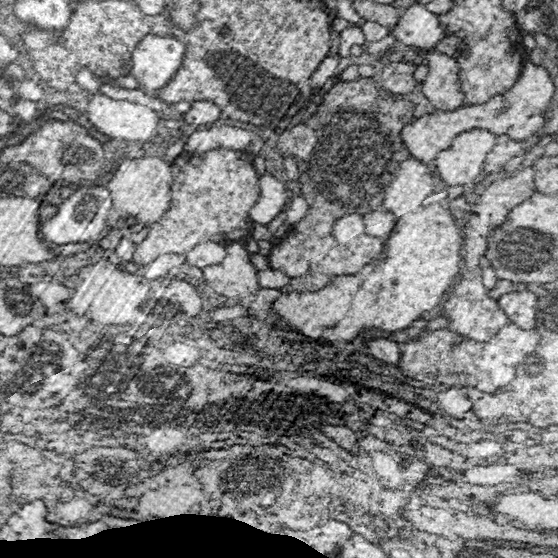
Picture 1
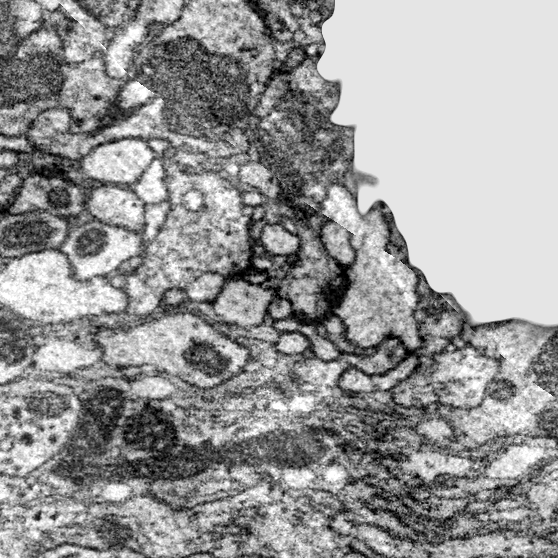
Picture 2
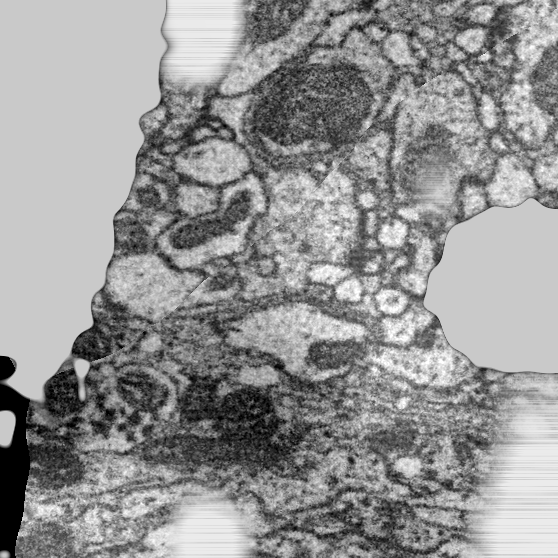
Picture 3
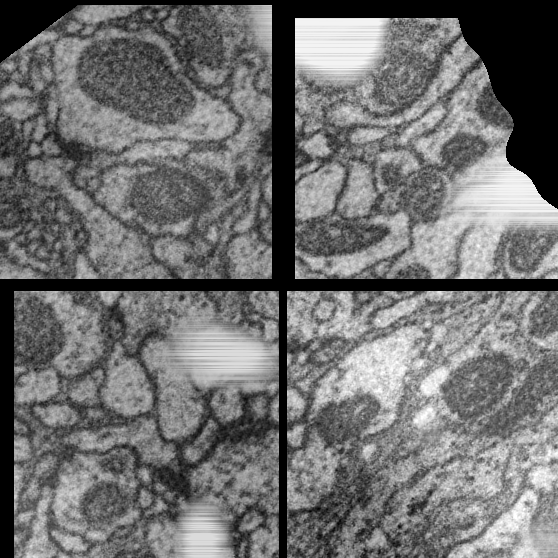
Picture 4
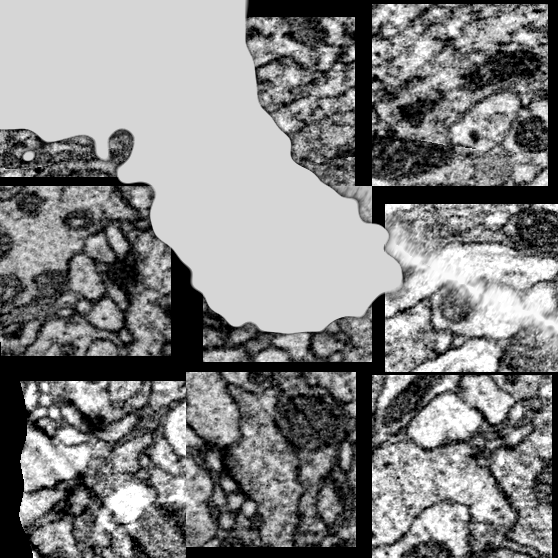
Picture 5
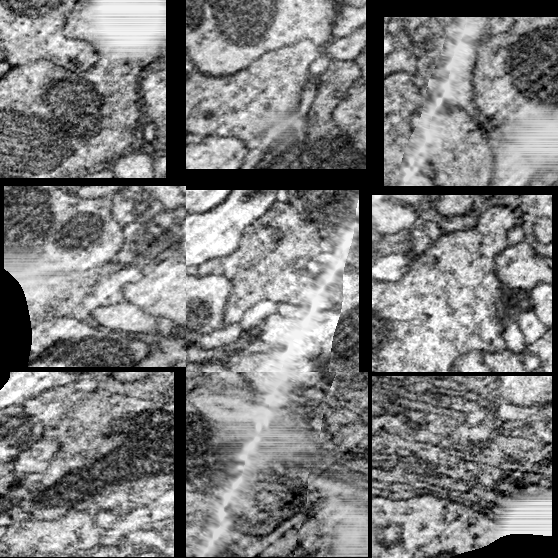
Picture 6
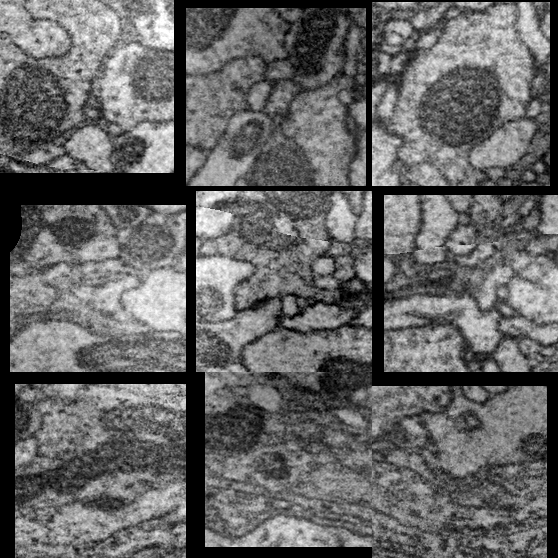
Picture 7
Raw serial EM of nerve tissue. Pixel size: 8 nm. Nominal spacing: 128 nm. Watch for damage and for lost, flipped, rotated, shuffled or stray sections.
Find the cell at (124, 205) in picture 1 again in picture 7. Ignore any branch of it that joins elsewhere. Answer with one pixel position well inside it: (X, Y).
(91, 145)

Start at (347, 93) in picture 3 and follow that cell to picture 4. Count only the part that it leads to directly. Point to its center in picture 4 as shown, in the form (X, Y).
(156, 201)

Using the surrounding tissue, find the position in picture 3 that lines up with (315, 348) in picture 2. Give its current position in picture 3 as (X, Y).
(422, 341)

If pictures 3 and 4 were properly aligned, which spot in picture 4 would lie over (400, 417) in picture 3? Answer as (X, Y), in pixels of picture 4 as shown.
(353, 497)

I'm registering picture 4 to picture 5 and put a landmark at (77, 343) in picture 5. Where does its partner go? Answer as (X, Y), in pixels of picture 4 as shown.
(111, 495)

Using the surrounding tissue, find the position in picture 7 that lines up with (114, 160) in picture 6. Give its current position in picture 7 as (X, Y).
(74, 137)

